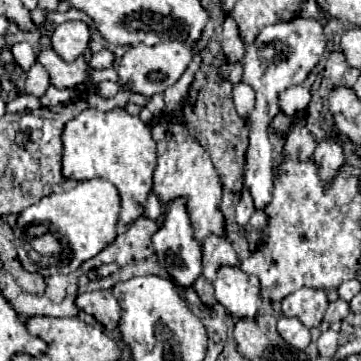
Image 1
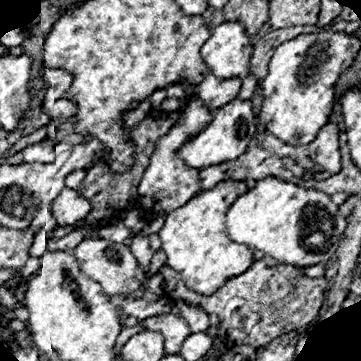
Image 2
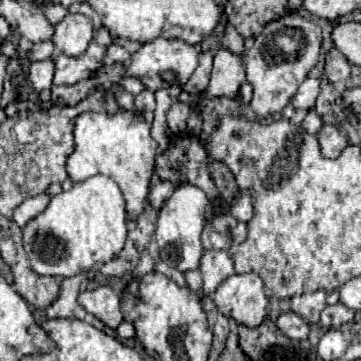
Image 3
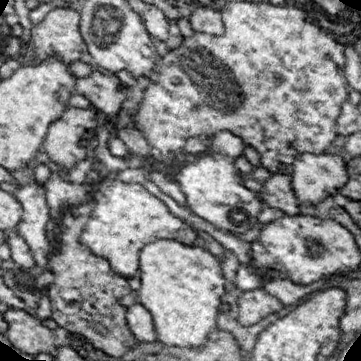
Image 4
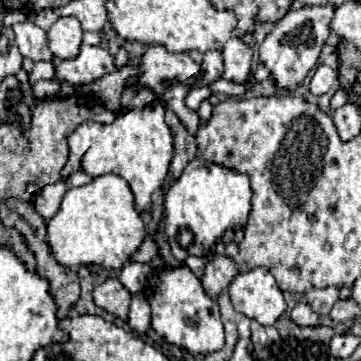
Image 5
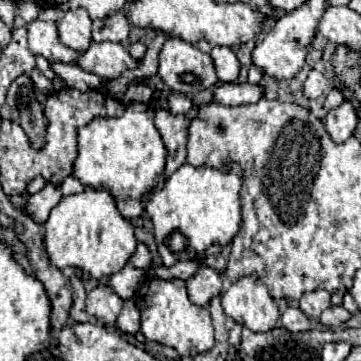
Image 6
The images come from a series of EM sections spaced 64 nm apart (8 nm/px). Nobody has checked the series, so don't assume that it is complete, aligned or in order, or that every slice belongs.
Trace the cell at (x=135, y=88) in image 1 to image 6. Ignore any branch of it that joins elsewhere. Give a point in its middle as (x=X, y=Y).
(x=187, y=71)

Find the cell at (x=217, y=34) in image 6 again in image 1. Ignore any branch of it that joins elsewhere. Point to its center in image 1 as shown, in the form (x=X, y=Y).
(x=131, y=4)

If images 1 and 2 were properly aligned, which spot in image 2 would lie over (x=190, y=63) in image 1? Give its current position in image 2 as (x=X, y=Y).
(x=85, y=242)

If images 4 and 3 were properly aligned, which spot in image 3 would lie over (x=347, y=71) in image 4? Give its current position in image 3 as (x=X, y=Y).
(x=353, y=281)

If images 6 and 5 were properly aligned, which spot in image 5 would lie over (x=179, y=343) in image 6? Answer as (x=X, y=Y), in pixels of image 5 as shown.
(x=189, y=336)

